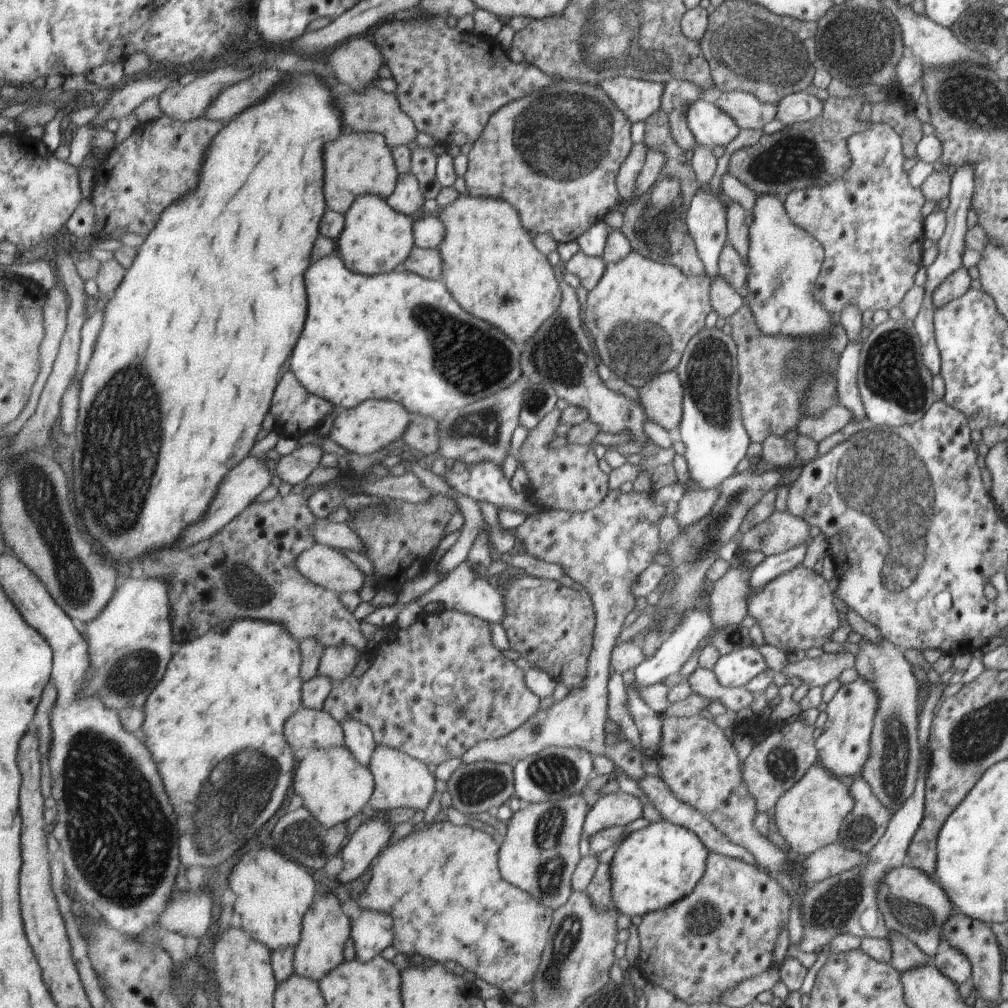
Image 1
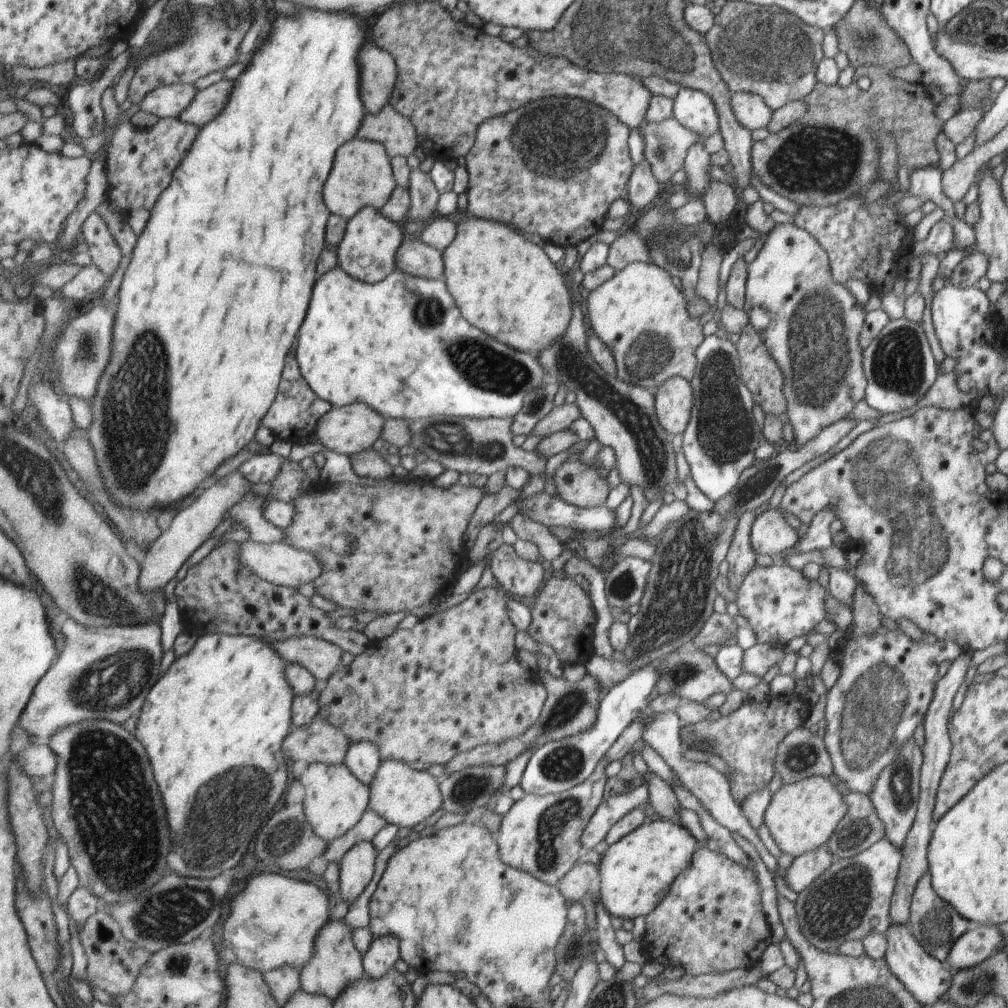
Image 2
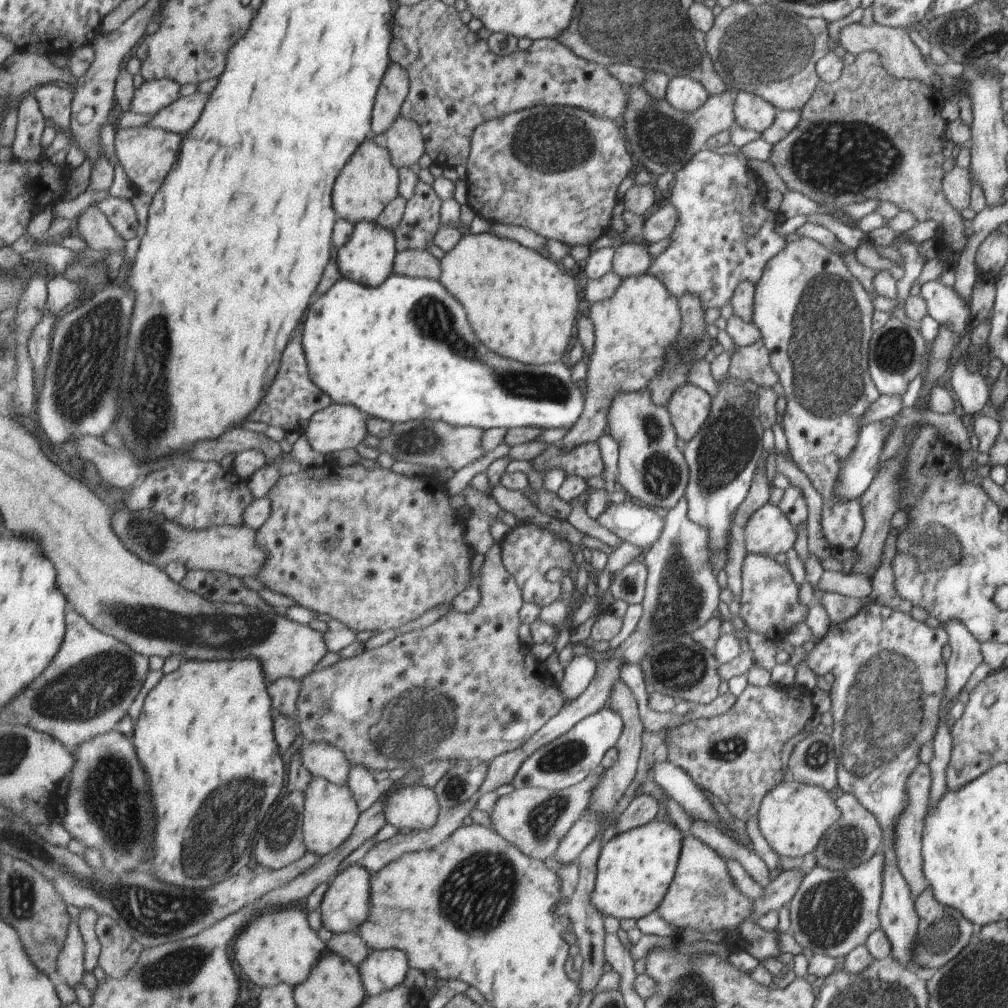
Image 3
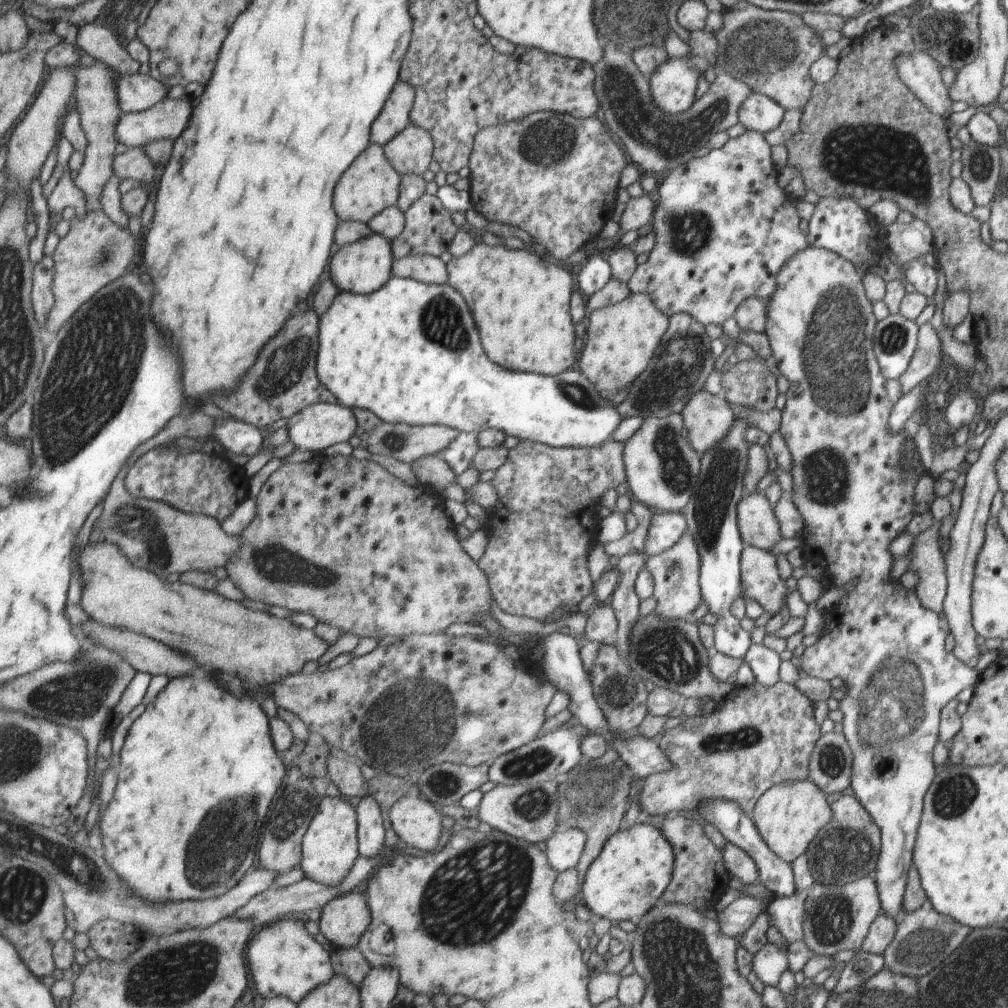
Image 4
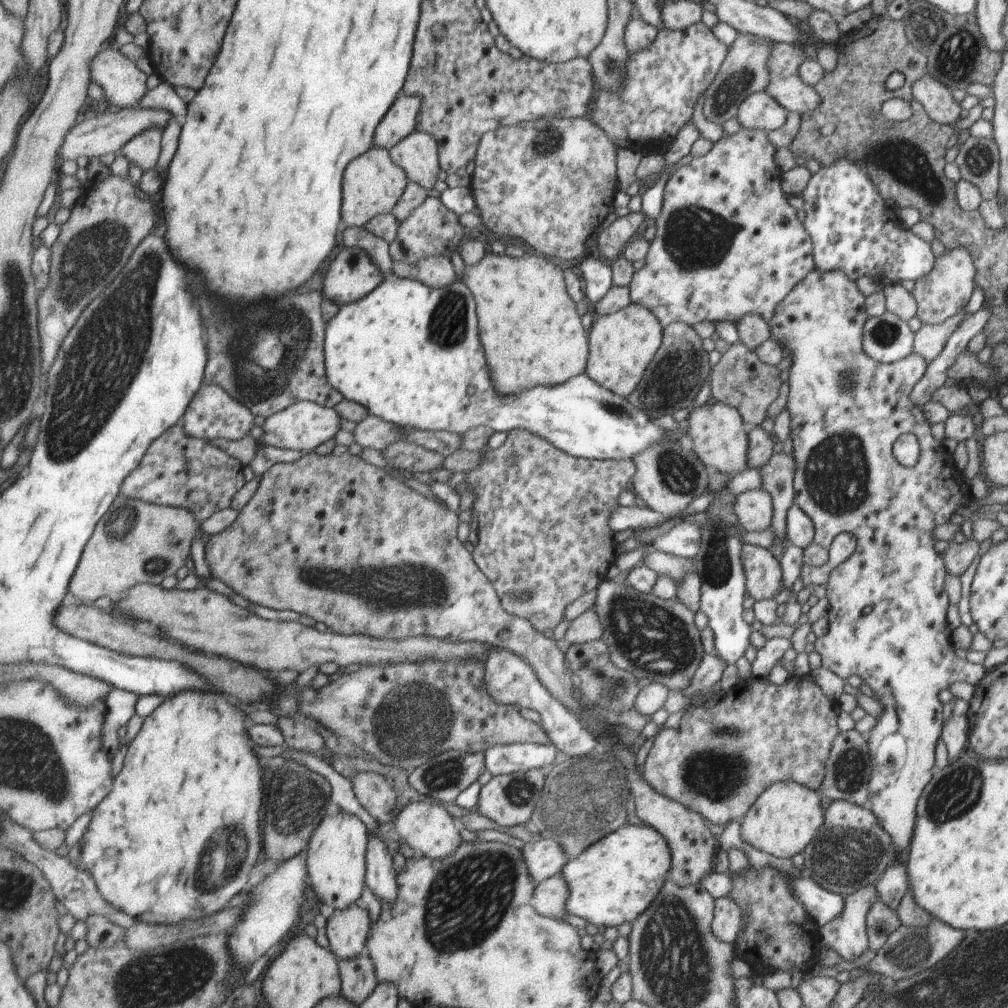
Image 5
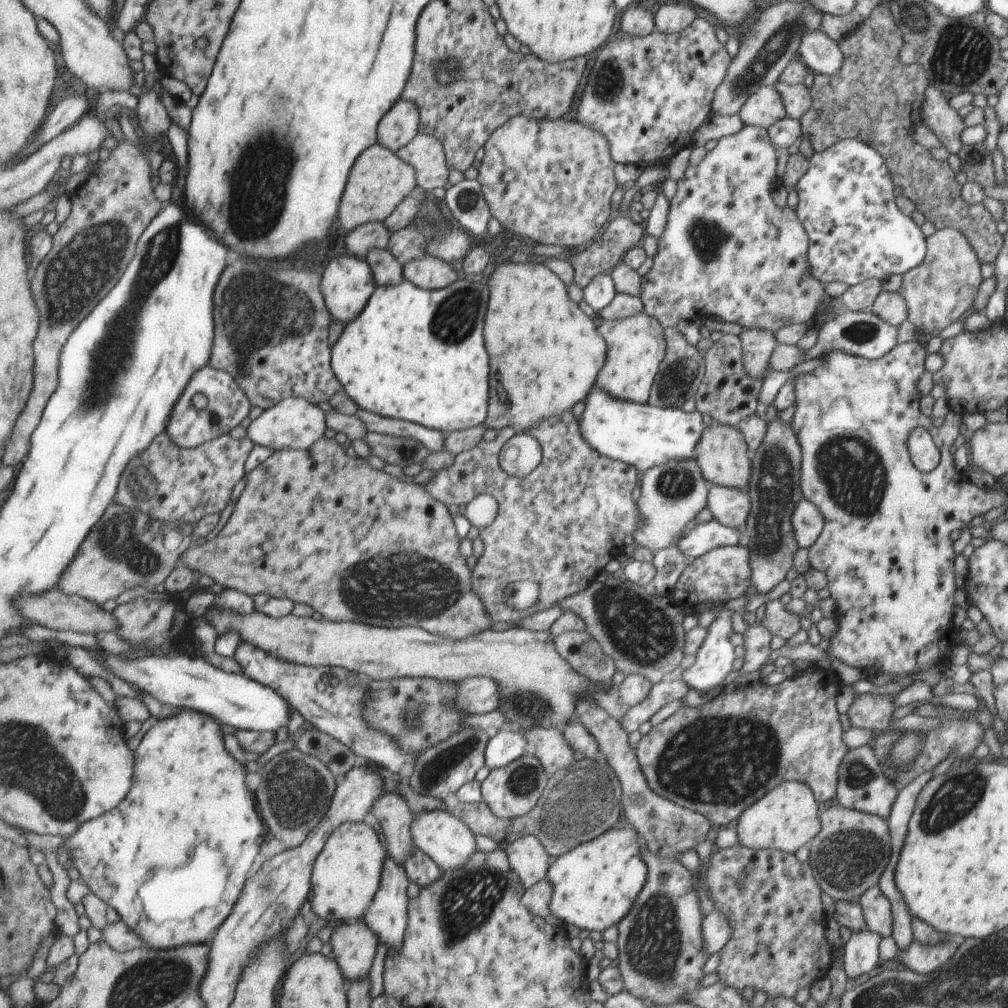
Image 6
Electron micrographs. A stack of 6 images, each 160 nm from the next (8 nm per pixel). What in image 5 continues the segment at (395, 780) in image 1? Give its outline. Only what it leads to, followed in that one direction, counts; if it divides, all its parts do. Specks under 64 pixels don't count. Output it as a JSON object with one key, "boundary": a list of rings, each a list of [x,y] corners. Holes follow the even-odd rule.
{"boundary":[[[425,799],[406,805],[396,816],[394,833],[417,854],[441,860],[455,854],[461,847],[461,822],[449,815],[440,802]]]}

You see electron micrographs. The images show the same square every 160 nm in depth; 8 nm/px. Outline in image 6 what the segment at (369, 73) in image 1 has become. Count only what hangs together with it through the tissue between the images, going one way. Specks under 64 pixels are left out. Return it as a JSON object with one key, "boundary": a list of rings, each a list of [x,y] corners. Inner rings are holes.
{"boundary":[[[401,98],[378,124],[378,142],[397,153],[419,134],[420,124],[418,104]]]}

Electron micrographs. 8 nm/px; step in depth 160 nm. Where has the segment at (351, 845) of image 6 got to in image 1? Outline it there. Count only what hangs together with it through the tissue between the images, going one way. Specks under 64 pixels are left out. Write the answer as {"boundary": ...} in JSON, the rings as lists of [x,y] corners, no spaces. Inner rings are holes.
{"boundary":[[[346,745],[311,749],[295,769],[294,785],[295,793],[303,800],[303,806],[327,828],[345,823],[355,814],[367,810],[375,788],[371,769],[358,761]]]}

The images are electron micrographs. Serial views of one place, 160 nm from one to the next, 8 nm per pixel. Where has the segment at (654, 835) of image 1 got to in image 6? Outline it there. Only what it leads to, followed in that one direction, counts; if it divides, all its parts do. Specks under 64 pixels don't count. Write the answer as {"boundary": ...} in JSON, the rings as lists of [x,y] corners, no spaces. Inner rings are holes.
{"boundary":[[[617,821],[599,836],[577,845],[565,854],[553,859],[548,879],[553,883],[554,893],[550,902],[553,916],[564,923],[573,924],[580,930],[597,930],[602,932],[612,924],[617,924],[633,909],[635,896],[645,887],[649,869],[646,862],[641,860],[637,834],[634,829],[617,828]]]}

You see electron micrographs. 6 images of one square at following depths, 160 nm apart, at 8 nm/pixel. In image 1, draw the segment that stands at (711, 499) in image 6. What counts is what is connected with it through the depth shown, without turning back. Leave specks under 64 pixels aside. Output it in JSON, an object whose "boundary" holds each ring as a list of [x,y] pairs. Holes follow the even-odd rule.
{"boundary":[[[773,510],[764,521],[742,535],[739,544],[747,551],[761,551],[765,556],[776,555],[809,541],[809,527],[802,518],[793,516],[789,511]]]}

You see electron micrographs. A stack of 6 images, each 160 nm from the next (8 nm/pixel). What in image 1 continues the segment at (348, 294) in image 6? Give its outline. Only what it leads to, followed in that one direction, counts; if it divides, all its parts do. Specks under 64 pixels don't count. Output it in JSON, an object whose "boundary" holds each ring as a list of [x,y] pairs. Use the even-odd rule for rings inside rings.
{"boundary":[[[361,195],[347,211],[338,252],[355,272],[375,275],[402,268],[416,247],[414,222],[408,214],[395,210],[388,199],[377,195]]]}

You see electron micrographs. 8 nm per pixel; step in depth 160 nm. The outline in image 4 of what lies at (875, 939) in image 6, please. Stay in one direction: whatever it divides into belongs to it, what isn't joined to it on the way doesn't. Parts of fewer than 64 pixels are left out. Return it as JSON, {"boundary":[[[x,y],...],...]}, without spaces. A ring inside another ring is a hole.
{"boundary":[[[867,875],[838,886],[811,881],[803,903],[803,942],[816,955],[859,950],[870,922],[880,912],[874,877]]]}

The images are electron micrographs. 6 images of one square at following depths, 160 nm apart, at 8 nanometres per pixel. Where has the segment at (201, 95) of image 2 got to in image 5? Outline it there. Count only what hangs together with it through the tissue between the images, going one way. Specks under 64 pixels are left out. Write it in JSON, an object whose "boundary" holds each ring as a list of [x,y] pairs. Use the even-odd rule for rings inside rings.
{"boundary":[[[125,107],[122,109],[109,108],[100,111],[96,117],[89,118],[75,125],[71,132],[66,136],[65,142],[61,147],[59,154],[59,163],[64,160],[77,160],[81,156],[90,159],[94,156],[103,156],[103,154],[119,154],[126,144],[136,136],[145,131],[160,127],[163,131],[167,128],[169,121],[174,117],[171,111],[165,109],[152,109],[149,107]]]}

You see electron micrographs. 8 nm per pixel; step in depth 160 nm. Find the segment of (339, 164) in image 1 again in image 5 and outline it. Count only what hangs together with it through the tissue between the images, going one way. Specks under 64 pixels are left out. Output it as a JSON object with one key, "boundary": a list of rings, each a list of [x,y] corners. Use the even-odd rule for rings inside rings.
{"boundary":[[[375,147],[359,156],[351,168],[347,168],[347,180],[343,179],[343,225],[365,227],[377,215],[393,213],[399,199],[410,183],[406,170],[395,164],[390,149]]]}

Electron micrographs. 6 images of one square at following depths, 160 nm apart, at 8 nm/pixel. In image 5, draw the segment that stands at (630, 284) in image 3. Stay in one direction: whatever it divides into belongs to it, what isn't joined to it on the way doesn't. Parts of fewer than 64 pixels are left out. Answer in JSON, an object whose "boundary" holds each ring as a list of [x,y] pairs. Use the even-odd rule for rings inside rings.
{"boundary":[[[629,303],[625,308],[608,315],[593,314],[589,334],[589,356],[585,363],[586,375],[603,388],[623,397],[634,391],[643,376],[643,371],[662,339],[662,325],[657,317],[637,303]]]}

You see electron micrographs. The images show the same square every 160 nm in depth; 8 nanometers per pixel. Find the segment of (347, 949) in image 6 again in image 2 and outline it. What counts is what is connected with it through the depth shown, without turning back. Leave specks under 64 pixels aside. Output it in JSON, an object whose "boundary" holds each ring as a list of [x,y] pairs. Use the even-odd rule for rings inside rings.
{"boundary":[[[359,841],[352,846],[339,864],[338,897],[350,904],[357,900],[375,874],[377,851],[372,841]]]}

